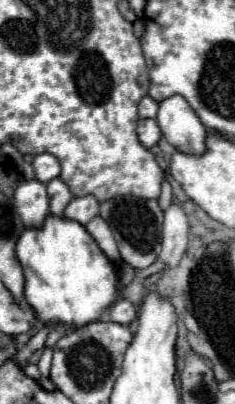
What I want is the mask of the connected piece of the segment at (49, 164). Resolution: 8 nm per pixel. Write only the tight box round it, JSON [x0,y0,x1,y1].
[33,154,61,182]

